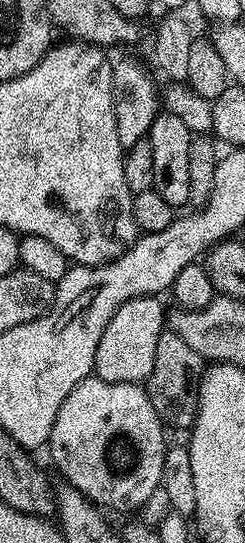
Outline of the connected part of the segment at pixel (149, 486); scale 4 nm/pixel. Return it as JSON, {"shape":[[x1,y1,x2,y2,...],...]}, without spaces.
{"shape":[[91,377,80,381,80,385,76,385,68,397,64,397,64,405,60,405,60,413,56,413,56,421,52,425,48,452,59,473,66,478,63,480,84,493,91,503,102,509,111,507,114,511,134,511,137,507,138,510,145,508,152,493,161,488,164,453,168,446,162,430,162,418,156,409,152,409,145,386]]}

